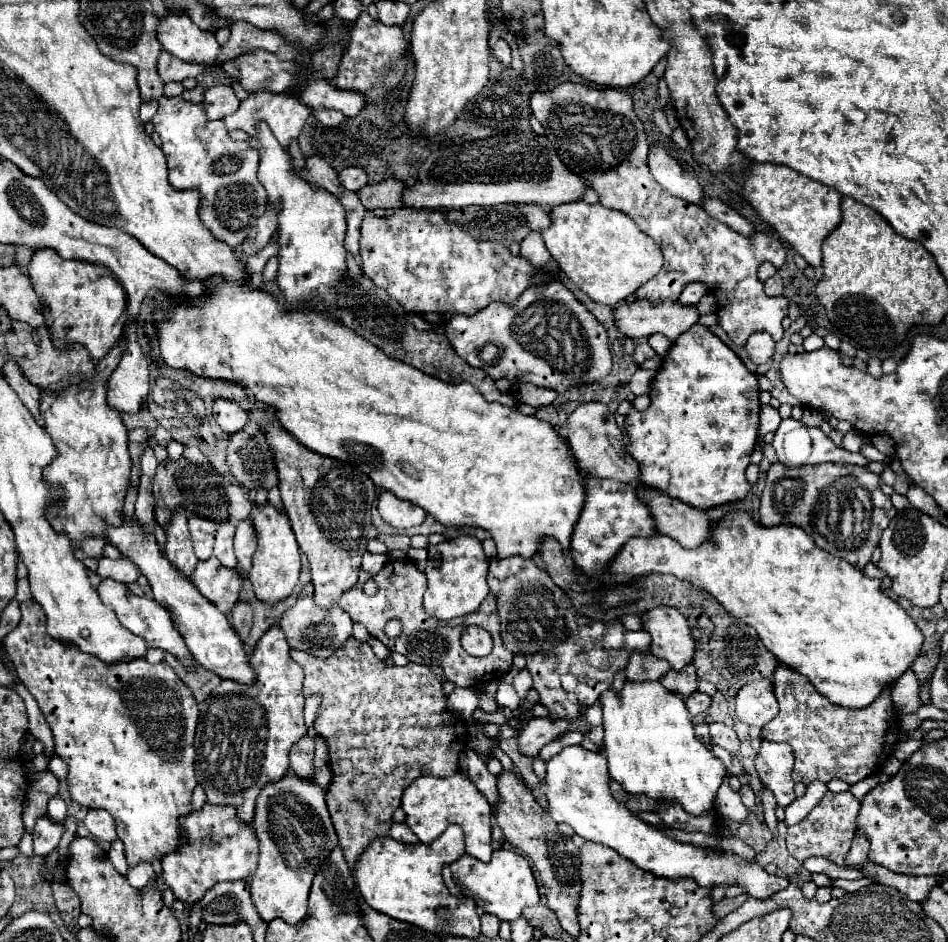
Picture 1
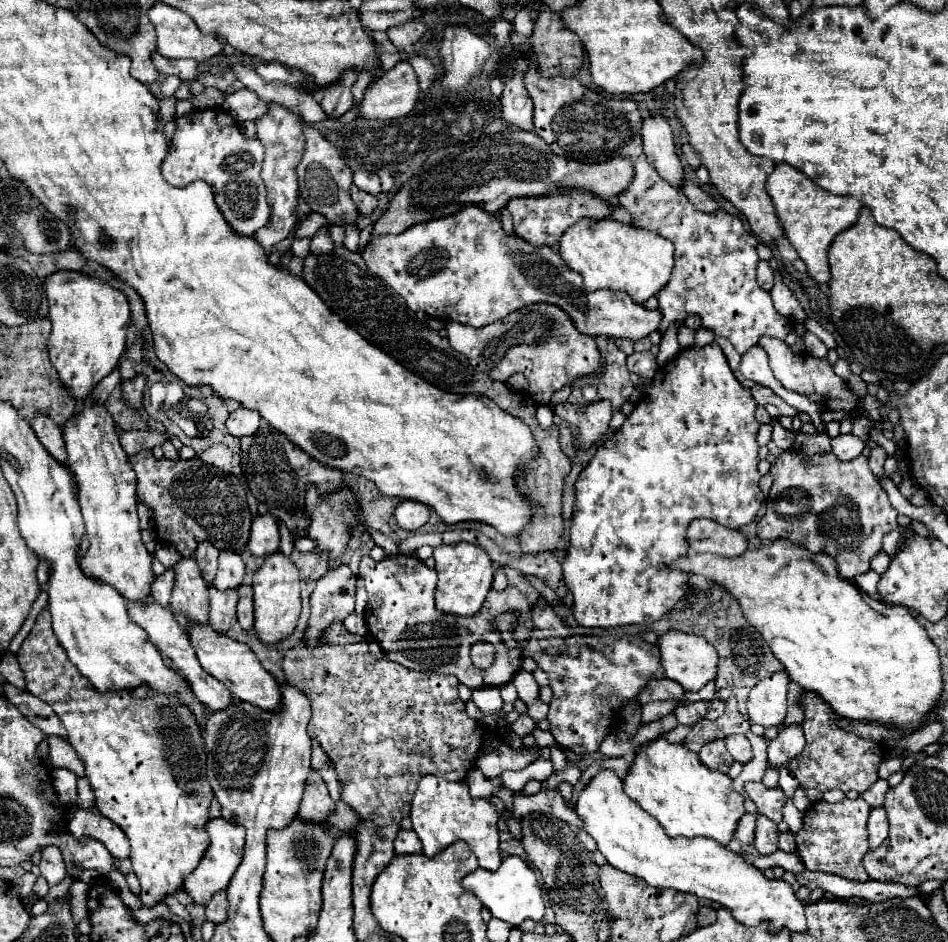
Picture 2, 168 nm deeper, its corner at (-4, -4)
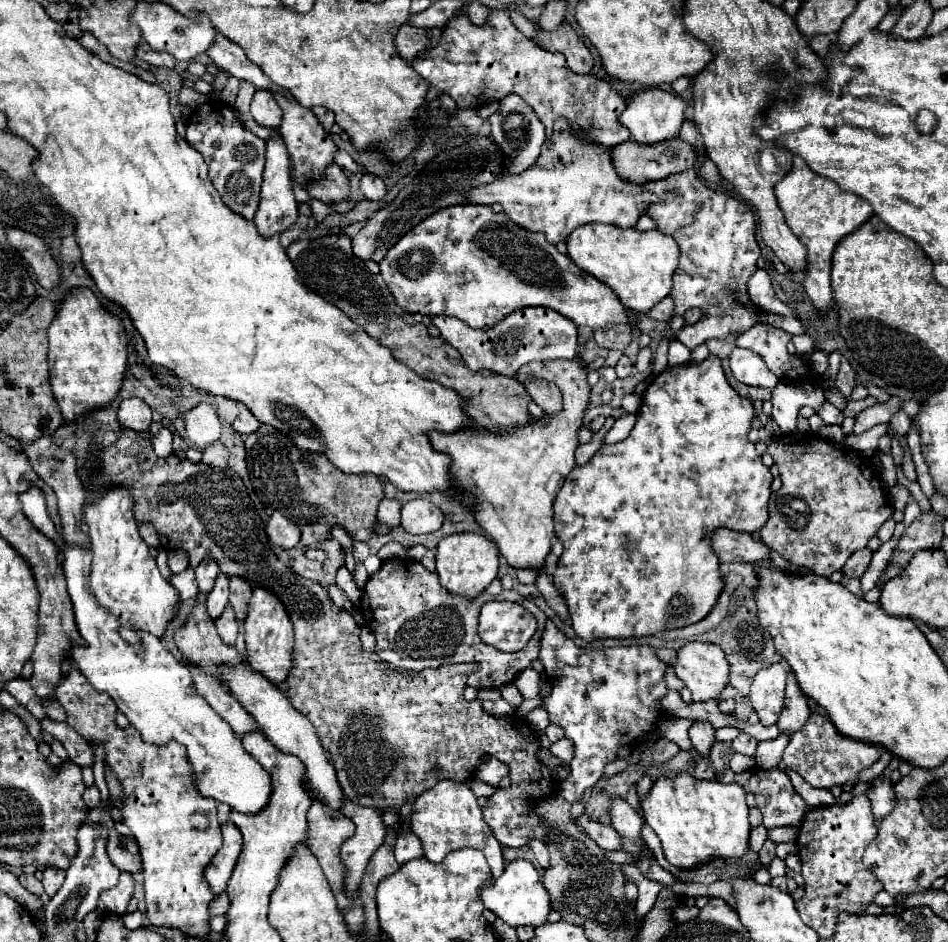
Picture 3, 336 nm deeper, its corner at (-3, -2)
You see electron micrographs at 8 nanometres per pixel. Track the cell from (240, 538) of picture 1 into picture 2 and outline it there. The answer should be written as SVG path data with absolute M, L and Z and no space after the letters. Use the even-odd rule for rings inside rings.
M271 513L267 515L259 515L253 521L251 527L251 537L249 537L249 553L257 555L257 557L267 557L275 551L279 551L279 523L275 517L271 517Z

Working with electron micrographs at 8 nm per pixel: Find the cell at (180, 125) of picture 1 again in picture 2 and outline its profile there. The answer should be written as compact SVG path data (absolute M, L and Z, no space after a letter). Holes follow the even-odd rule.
M201 109L185 117L177 117L177 131L171 137L171 153L163 163L163 177L183 187L197 179L209 183L215 193L215 201L239 235L253 235L269 221L269 205L265 201L265 185L261 179L263 145L257 139L247 137L239 123L223 109Z

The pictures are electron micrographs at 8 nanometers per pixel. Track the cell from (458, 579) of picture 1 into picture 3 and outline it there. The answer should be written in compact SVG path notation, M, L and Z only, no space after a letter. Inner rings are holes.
M456 533L438 543L435 562L442 587L446 587L452 595L466 595L468 599L474 599L474 595L480 595L498 575L498 547L484 535Z

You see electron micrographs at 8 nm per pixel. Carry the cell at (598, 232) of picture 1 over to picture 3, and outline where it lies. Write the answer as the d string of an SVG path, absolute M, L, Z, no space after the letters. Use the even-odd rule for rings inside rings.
M588 223L568 235L566 247L570 259L574 259L582 271L590 271L598 281L610 285L632 311L650 311L652 305L664 299L672 289L672 273L678 267L678 245L670 235L656 229L638 231L634 227L622 229L604 223Z

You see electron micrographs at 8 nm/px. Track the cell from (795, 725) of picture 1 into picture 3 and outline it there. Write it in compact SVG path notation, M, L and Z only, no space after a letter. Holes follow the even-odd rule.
M810 715L806 725L792 735L788 747L784 749L786 767L796 771L810 785L824 787L824 789L830 789L832 785L846 785L846 783L854 785L858 781L860 771L872 767L878 759L880 759L880 751L876 745L840 735L836 727L820 715Z

